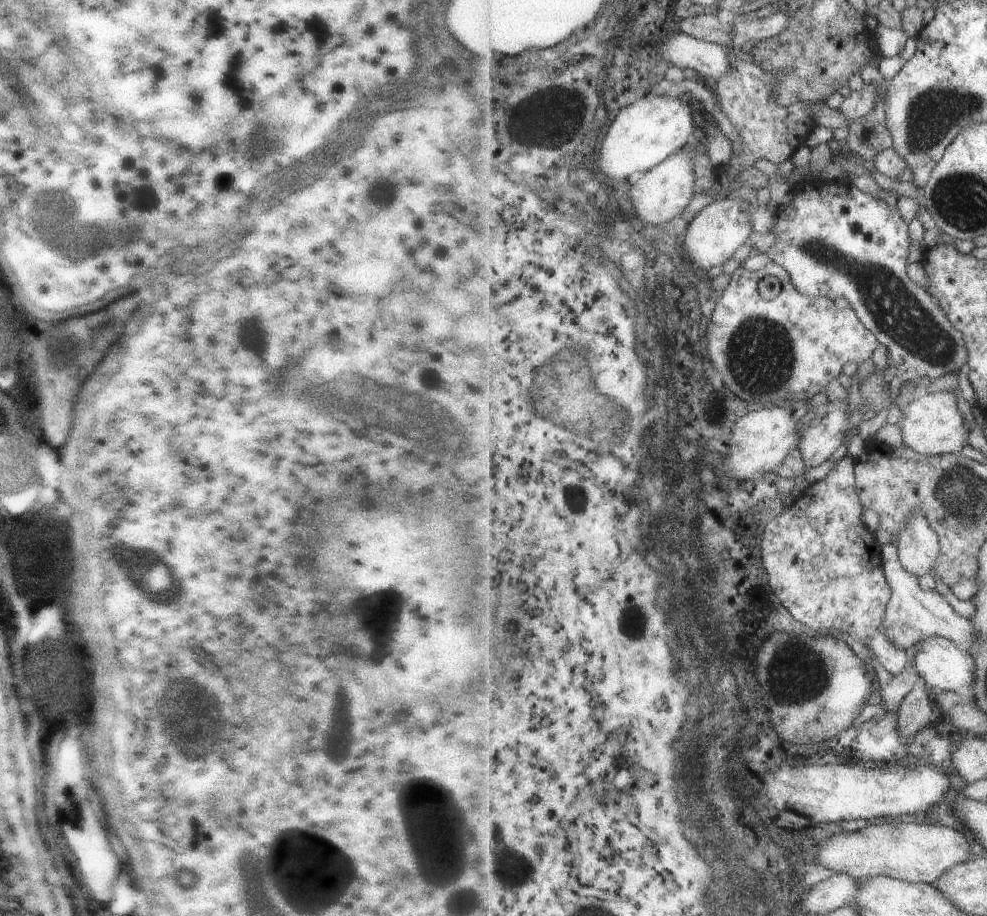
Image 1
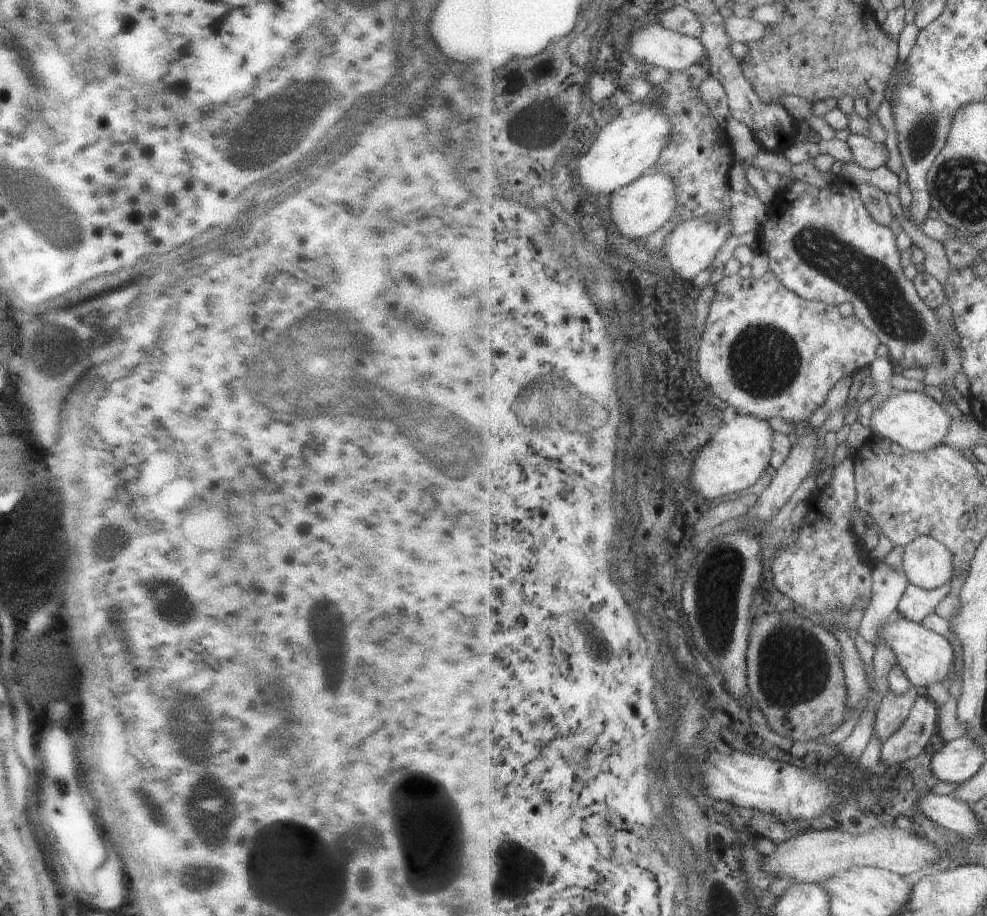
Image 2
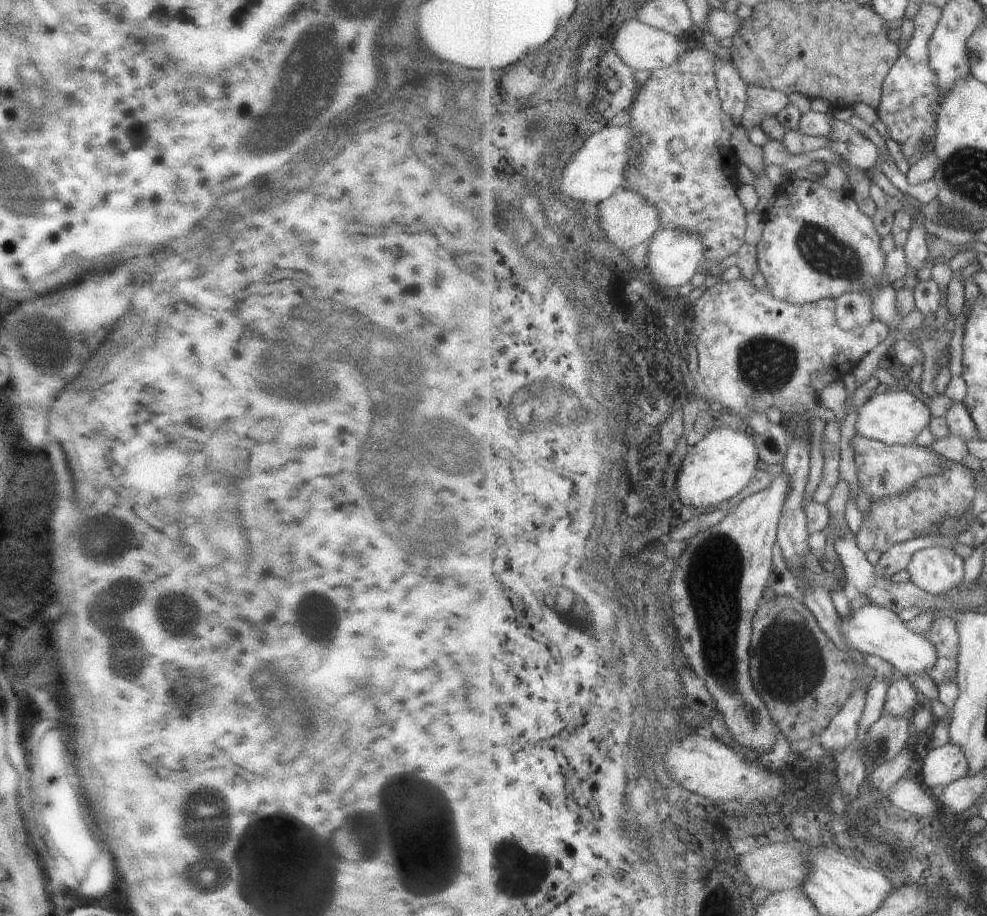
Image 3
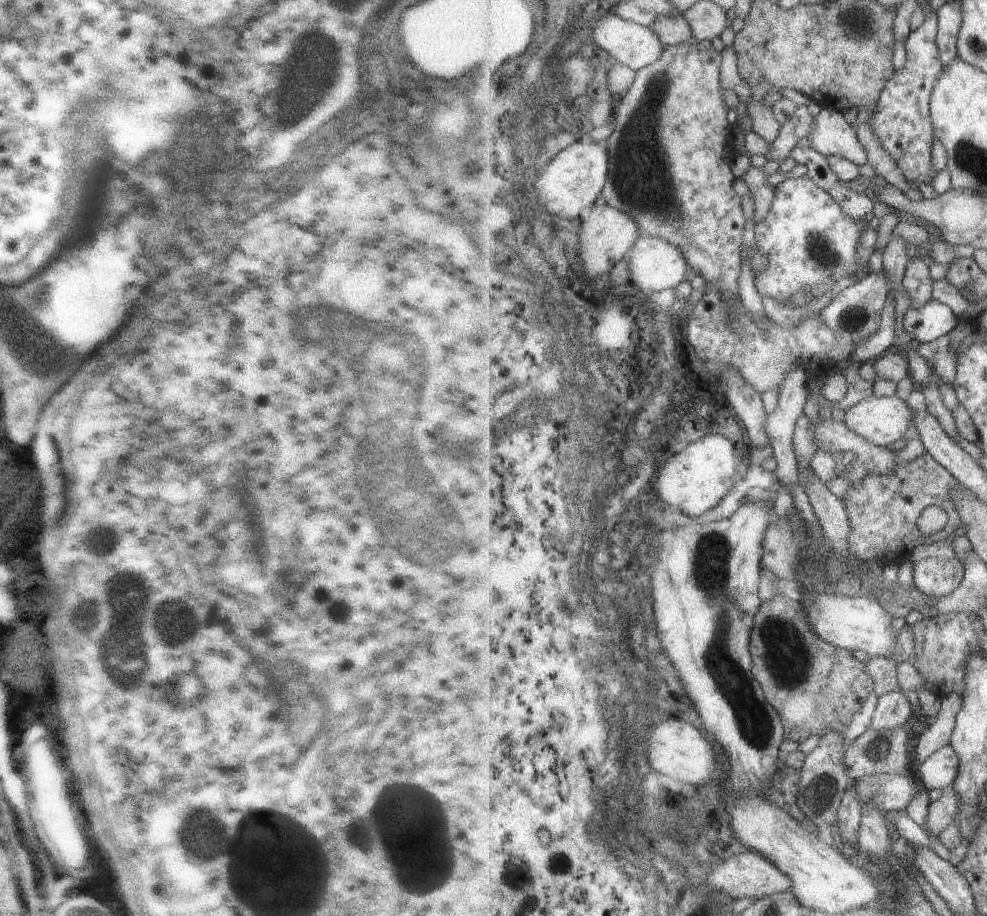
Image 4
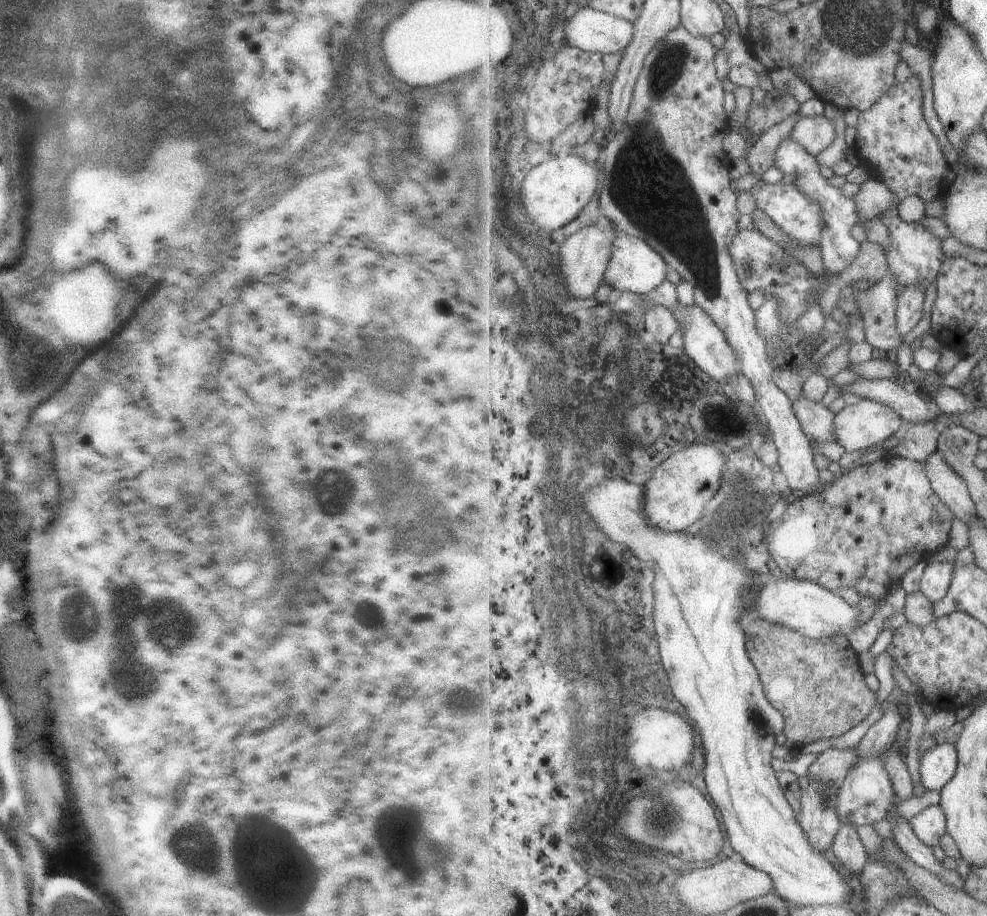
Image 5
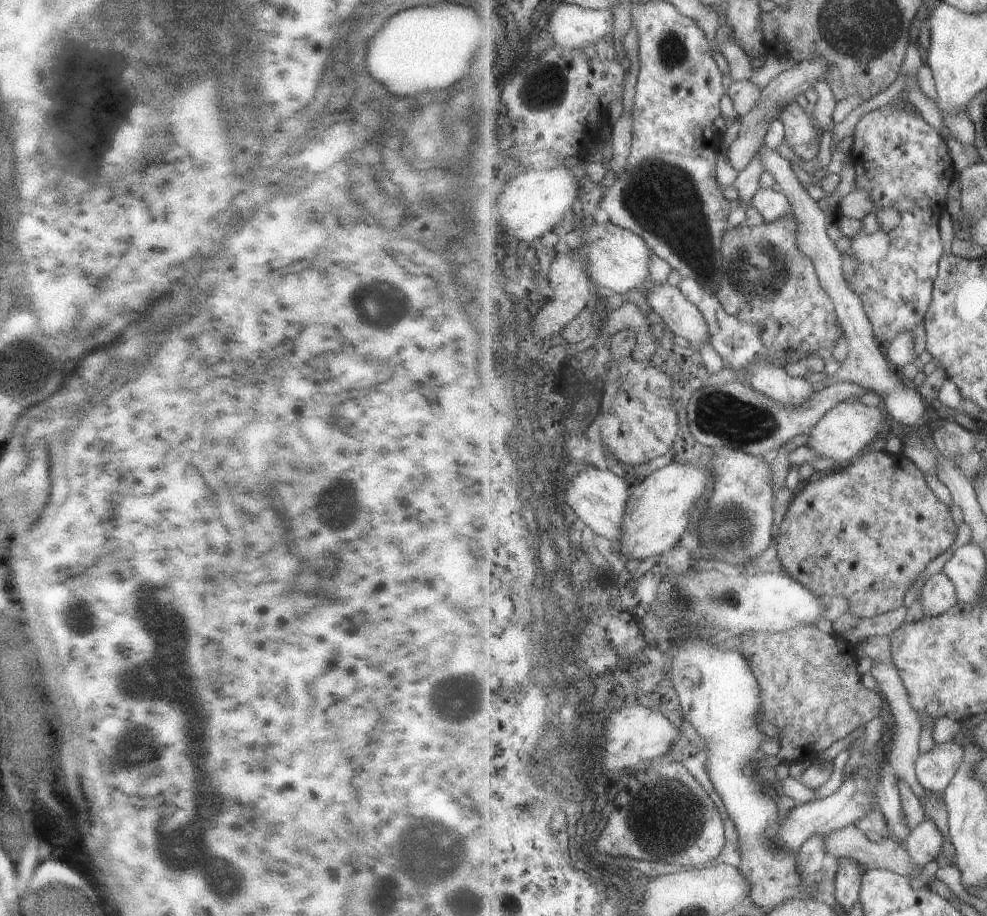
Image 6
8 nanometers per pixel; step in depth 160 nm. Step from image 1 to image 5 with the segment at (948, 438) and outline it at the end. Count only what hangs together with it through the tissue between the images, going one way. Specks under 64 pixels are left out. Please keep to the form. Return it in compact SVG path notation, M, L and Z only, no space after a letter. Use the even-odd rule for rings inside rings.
M862 399L860 403L843 407L835 418L836 437L834 438L845 452L868 452L893 435L899 434L907 425L900 414L885 403Z

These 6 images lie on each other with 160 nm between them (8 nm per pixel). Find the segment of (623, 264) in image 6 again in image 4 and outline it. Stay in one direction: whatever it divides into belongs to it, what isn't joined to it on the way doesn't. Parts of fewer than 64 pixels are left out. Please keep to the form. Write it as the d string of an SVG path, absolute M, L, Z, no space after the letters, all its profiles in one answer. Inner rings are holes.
M645 236L626 254L623 263L629 265L634 285L650 293L675 288L685 281L689 269L684 254L676 246Z

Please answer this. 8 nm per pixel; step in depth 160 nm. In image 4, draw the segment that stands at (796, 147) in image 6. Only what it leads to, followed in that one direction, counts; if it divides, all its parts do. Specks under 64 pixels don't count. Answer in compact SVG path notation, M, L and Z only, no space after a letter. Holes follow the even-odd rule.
M825 107L815 118L810 147L821 154L845 157L859 166L867 164L868 154L859 142L858 131L851 127L840 108Z

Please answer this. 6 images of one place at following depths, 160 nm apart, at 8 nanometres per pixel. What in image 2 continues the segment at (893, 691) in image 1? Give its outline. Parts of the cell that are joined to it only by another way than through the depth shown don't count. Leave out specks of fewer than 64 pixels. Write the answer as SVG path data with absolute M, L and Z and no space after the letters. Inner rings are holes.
M887 562L874 565L873 598L858 630L865 642L877 646L879 628L898 610L910 582L904 571L897 572ZM911 684L904 694L895 693L891 688L887 688L887 694L883 702L879 704L874 727L874 735L880 739L881 743L885 743L889 736L893 736L897 728L901 728L901 724L909 716L918 698L917 688L915 684Z

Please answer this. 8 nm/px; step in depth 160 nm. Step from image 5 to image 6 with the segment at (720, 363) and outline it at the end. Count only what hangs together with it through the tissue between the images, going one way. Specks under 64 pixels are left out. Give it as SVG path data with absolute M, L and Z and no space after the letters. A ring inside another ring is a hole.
M669 283L652 286L645 296L651 310L661 315L664 324L677 336L686 338L689 346L699 349L710 338L703 313L689 302L678 285Z

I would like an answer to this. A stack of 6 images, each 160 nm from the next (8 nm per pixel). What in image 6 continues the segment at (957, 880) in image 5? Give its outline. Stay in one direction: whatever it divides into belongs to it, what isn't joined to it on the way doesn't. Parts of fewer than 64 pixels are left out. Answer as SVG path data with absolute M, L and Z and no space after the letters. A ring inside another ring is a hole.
M885 760L885 766L880 770L880 781L876 786L877 806L881 808L887 826L891 827L894 835L903 842L911 831L901 802L899 781L900 777Z

